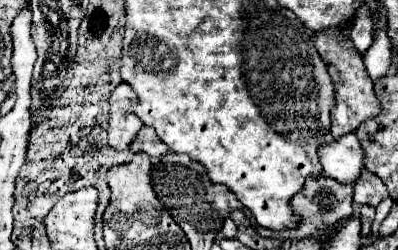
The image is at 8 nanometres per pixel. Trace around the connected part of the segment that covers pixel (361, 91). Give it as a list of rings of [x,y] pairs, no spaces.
[[[341,27],[325,29],[319,33],[313,33],[311,37],[315,41],[315,49],[319,51],[321,59],[327,65],[327,71],[329,71],[329,75],[333,79],[333,87],[335,87],[335,93],[333,93],[335,103],[331,107],[331,129],[329,131],[333,137],[339,137],[343,133],[351,133],[363,121],[375,117],[381,109],[379,101],[375,97],[375,91],[373,91],[373,81],[369,79],[369,75],[365,71],[361,53],[353,47],[353,41],[349,39],[349,35]]]

